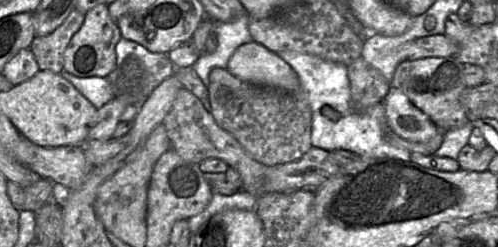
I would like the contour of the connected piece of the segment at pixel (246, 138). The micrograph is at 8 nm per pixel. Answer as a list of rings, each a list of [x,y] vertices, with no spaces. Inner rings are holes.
[[[215,68],[209,75],[209,100],[216,123],[253,157],[267,166],[285,164],[301,158],[312,147],[312,112],[306,93],[300,87],[295,91],[283,91],[243,81],[227,69]]]

